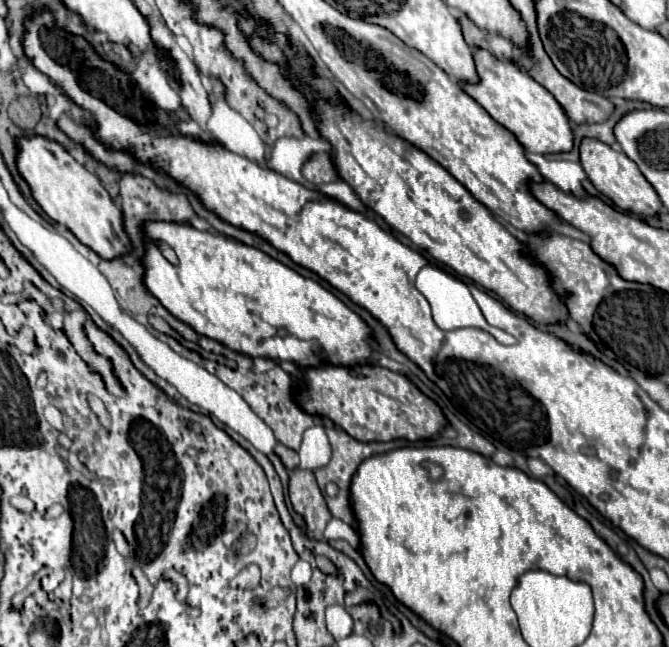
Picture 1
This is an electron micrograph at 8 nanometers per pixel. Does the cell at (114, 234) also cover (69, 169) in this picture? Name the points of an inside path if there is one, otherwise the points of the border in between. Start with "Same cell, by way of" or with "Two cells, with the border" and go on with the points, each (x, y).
Same cell, by way of (111, 235)

